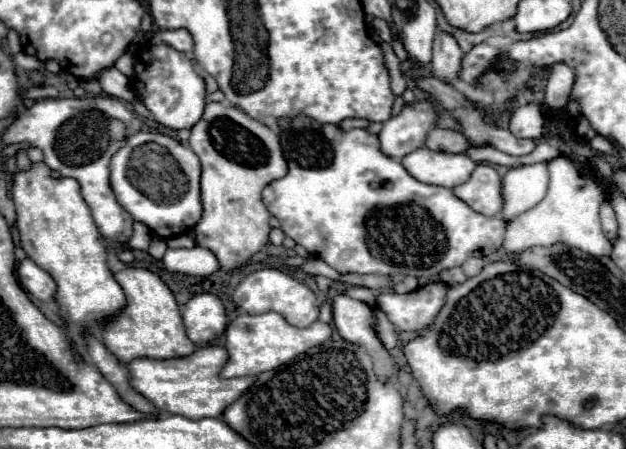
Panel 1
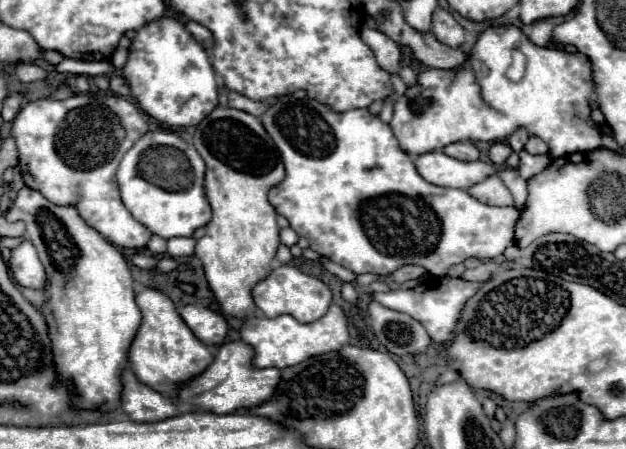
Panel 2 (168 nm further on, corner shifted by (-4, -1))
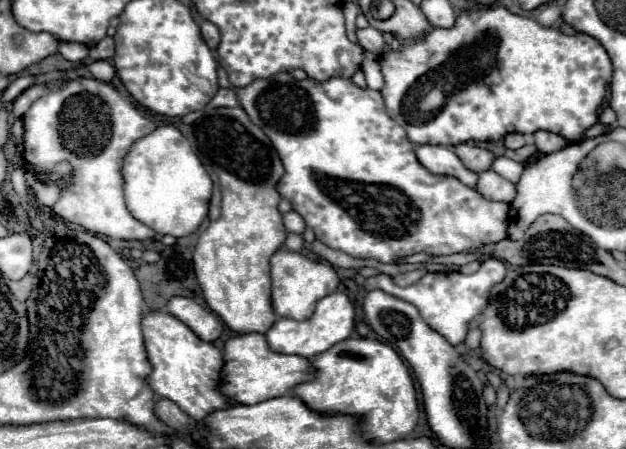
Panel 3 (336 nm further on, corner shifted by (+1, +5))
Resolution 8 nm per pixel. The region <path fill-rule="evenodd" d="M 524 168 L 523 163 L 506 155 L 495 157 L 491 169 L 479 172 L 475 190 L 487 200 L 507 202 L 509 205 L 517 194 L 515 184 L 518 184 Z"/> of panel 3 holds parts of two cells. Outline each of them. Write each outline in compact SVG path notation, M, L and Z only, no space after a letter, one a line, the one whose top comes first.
M506 155L495 157L491 165L493 172L510 181L513 185L518 184L524 168L525 165L523 163L507 158Z
M492 169L479 172L475 190L477 190L482 197L487 198L487 200L507 202L508 205L511 204L512 199L515 198L517 194L516 185L502 178L502 176L493 172Z

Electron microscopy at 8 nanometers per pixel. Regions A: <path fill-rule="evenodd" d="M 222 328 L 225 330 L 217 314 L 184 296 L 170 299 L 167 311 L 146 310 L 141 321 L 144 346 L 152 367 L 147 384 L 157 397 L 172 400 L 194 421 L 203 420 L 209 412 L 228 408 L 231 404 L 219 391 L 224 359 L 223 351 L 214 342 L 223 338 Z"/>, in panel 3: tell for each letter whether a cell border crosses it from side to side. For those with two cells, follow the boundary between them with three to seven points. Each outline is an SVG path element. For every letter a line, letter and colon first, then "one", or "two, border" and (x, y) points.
A: two, border (166, 311), (183, 321), (201, 339), (213, 343)

